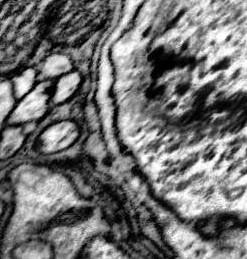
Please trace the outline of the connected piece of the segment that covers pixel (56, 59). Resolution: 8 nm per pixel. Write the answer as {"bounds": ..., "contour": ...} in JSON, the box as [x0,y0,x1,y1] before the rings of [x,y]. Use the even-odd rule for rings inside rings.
{"bounds":[37,52,73,80],"contour":[[[53,52],[43,62],[37,64],[39,80],[43,80],[43,78],[55,80],[57,76],[61,76],[61,74],[65,74],[69,70],[73,70],[73,62],[71,62],[71,58],[67,54],[61,54],[61,52]]]}

